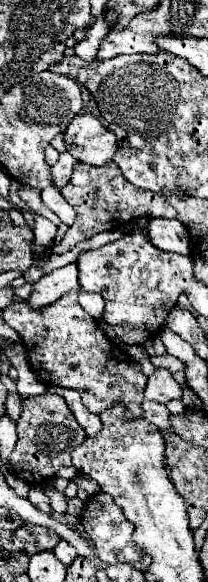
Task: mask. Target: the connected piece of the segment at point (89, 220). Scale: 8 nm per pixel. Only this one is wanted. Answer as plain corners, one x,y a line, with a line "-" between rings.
114,161
106,163
104,167
78,163
74,167
74,173
72,173
68,185
62,189
62,195
76,209
78,217
76,217
74,225
66,231
64,239
60,243
54,243
52,253
58,255
70,251
78,241
90,239
96,233
112,231
112,229
124,229
126,223
134,221
142,215
176,217
176,211
170,207
170,203
166,203
166,197
162,193
150,193
150,191
144,191
144,189
130,185

